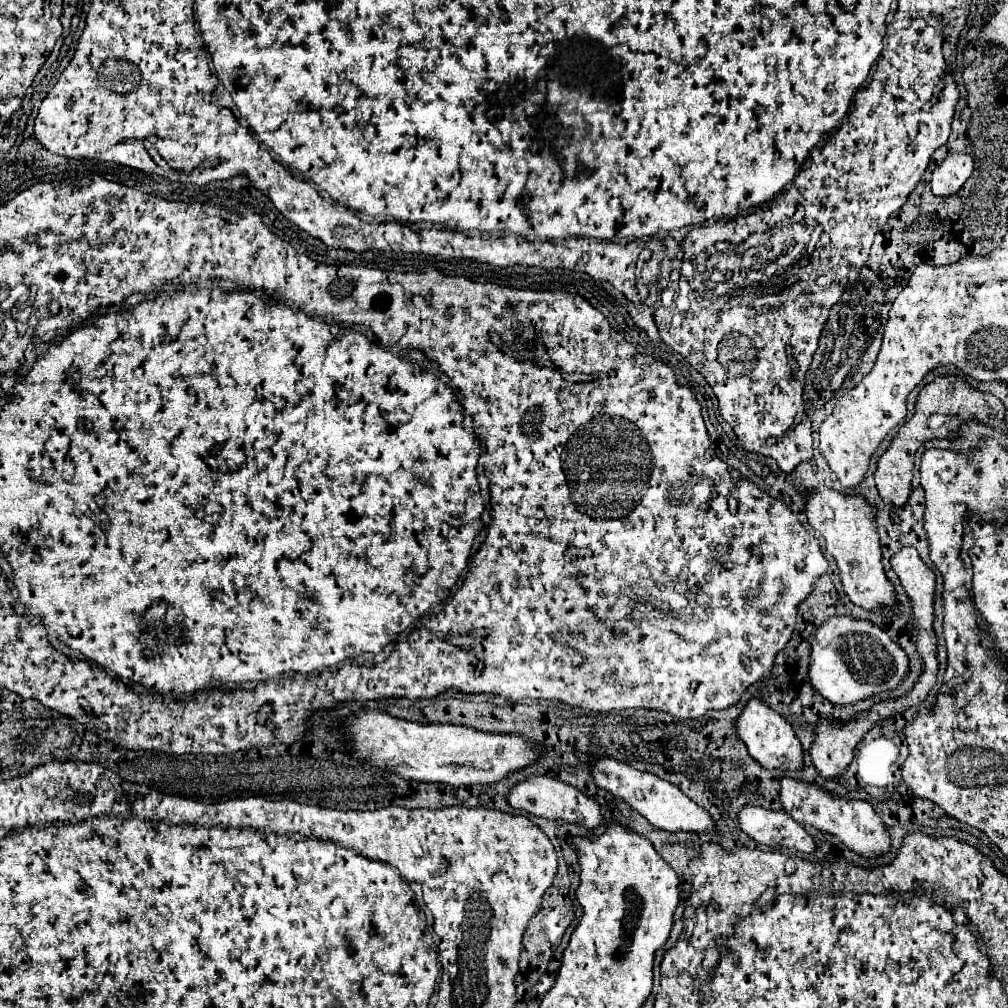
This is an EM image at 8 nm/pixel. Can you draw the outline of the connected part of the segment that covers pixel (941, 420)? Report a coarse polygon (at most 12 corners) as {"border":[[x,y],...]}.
{"border":[[958,374],[916,396],[874,472],[882,500],[910,496],[916,450],[976,418],[1004,432],[1004,404]]}

